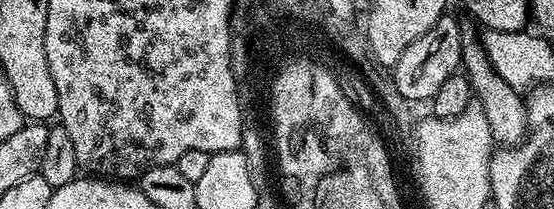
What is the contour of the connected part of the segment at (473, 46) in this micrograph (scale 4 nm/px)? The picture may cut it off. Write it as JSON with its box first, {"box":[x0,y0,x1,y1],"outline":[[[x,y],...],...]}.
{"box":[461,24,527,147],"outline":[[[473,24],[461,26],[461,64],[467,81],[473,89],[473,97],[483,108],[483,116],[487,116],[487,124],[493,133],[494,143],[502,147],[518,146],[525,141],[527,133],[527,114],[525,112],[525,98],[514,88],[509,86],[507,80],[491,64],[491,60],[485,51],[485,45],[481,42],[478,27]]]}

